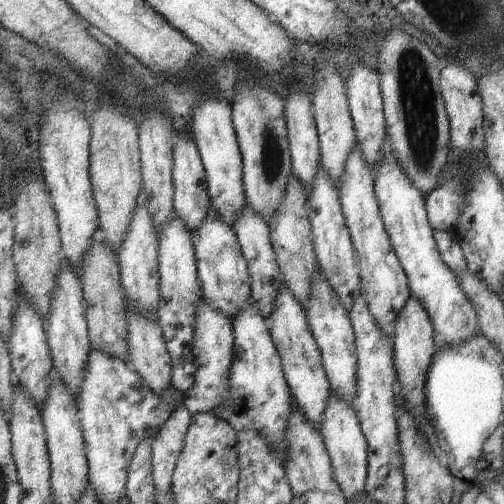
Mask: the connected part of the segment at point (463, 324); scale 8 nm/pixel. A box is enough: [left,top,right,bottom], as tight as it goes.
[372,138,478,346]

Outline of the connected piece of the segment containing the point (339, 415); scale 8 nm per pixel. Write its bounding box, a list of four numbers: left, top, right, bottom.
[319,391,367,502]

